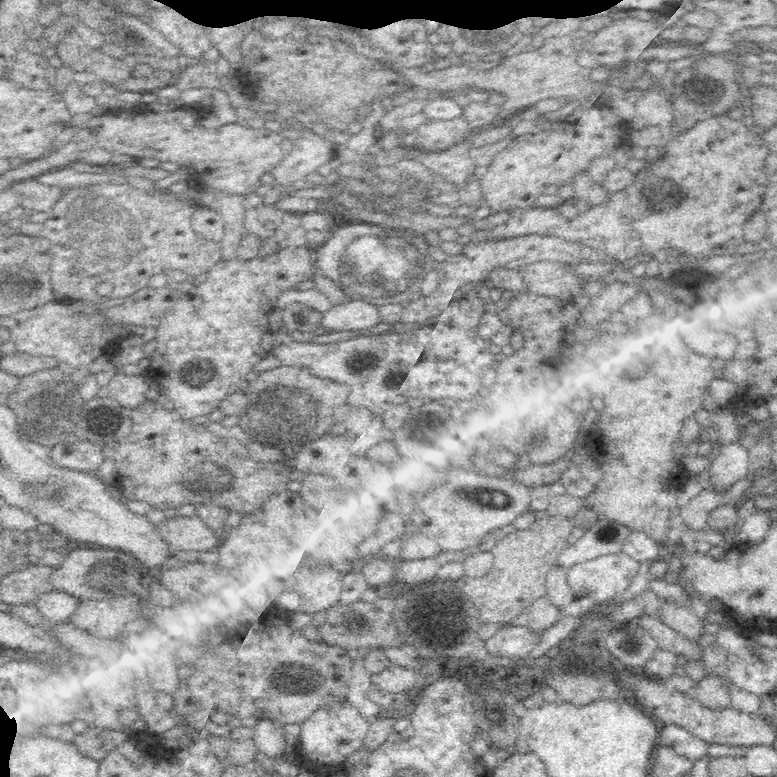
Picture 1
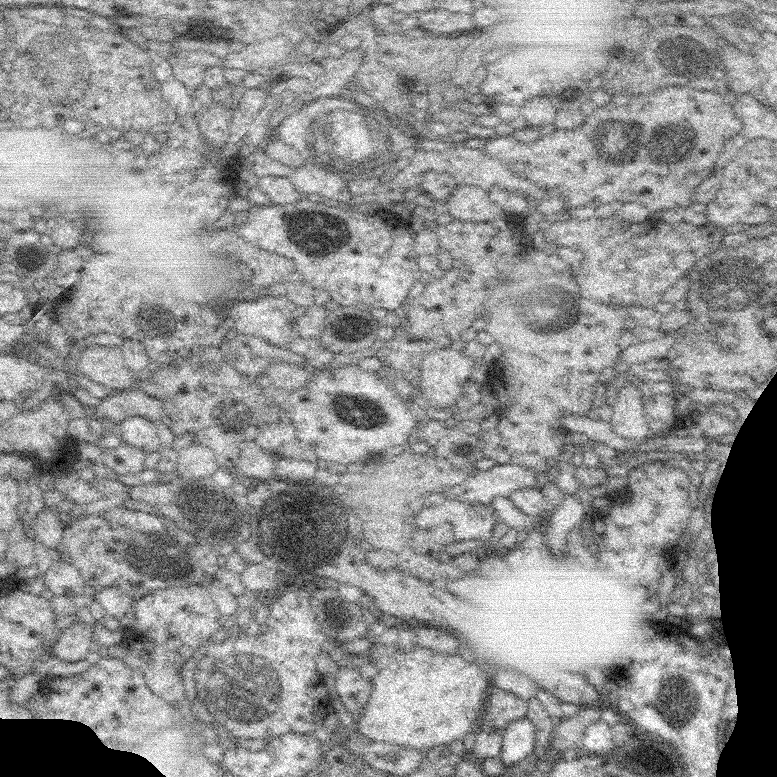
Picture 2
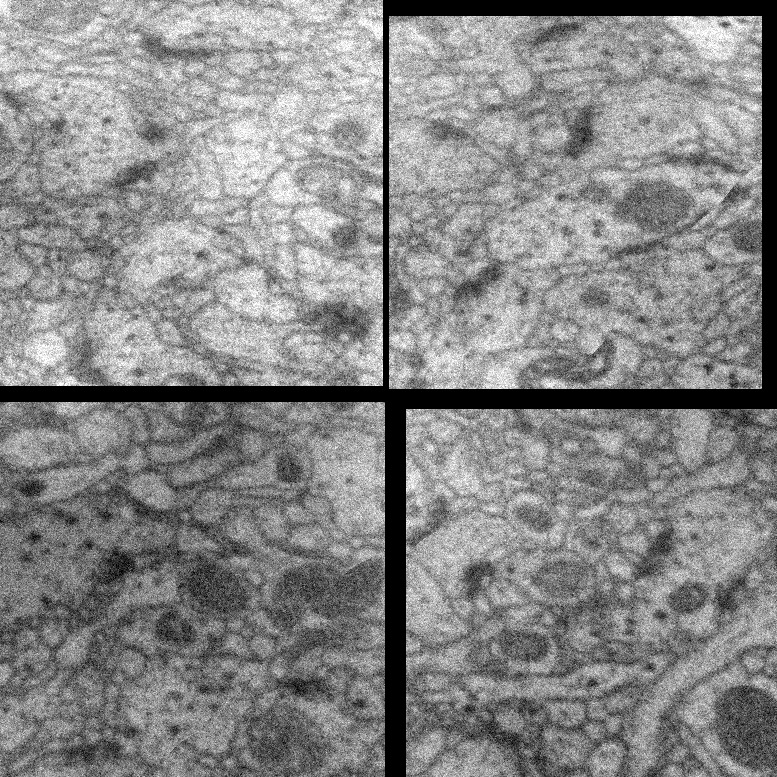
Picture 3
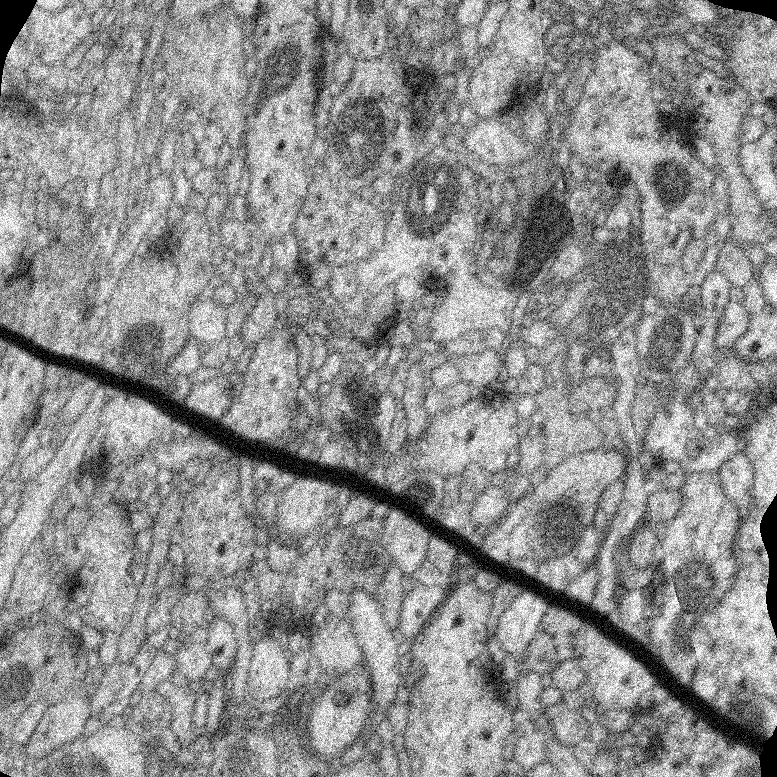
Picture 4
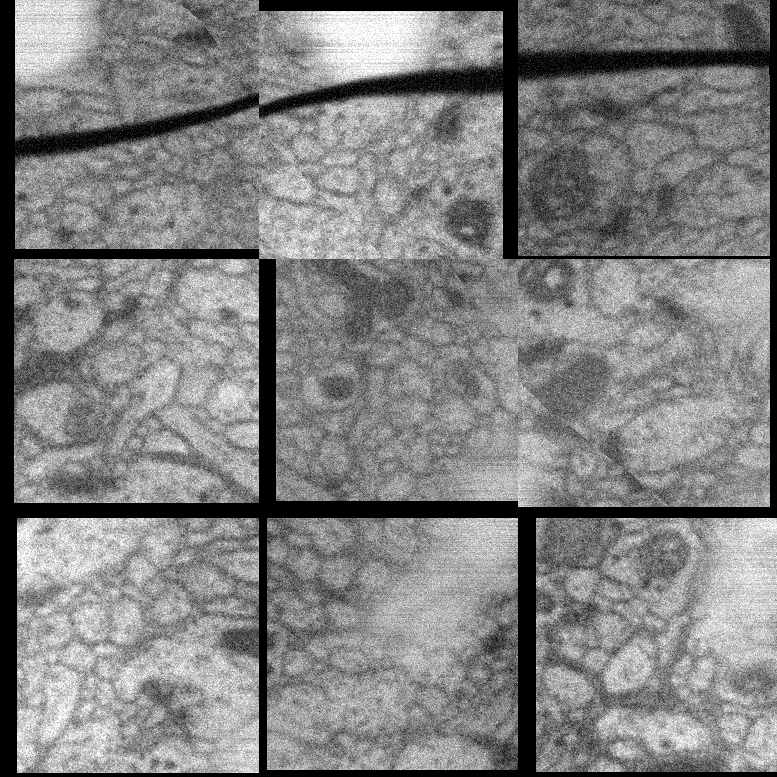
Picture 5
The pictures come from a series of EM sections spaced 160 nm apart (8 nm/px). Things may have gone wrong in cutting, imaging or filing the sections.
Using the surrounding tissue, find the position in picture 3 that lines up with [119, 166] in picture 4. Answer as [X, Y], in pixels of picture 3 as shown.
[504, 76]

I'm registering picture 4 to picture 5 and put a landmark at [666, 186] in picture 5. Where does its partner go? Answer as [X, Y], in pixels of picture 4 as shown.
[399, 44]

